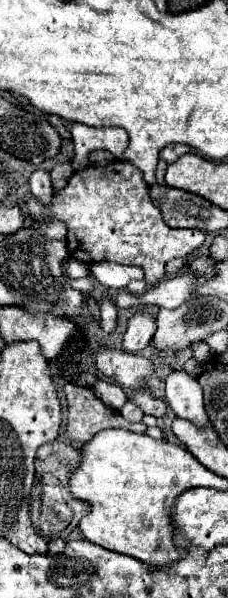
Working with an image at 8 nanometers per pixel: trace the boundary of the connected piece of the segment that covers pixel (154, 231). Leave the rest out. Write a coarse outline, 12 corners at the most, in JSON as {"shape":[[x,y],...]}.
{"shape":[[124,161],[88,165],[44,209],[84,263],[142,267],[146,283],[206,233],[172,229]]}

